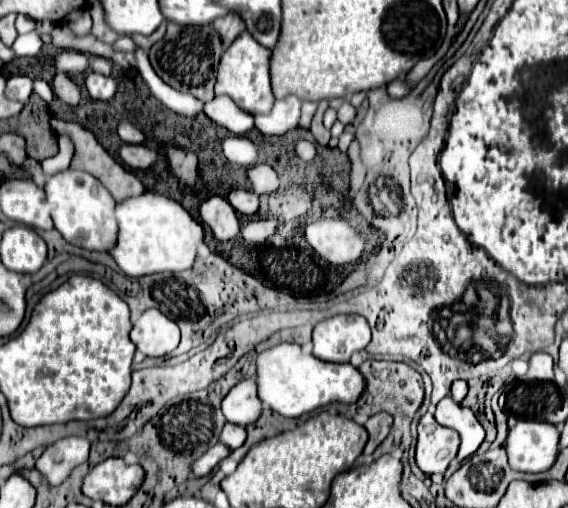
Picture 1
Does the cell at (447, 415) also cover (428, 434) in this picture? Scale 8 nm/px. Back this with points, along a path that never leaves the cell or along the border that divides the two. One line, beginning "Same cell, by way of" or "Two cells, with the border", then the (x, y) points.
Two cells, with the border (432, 410), (435, 421), (439, 425), (451, 428), (459, 434), (460, 445), (456, 459)

